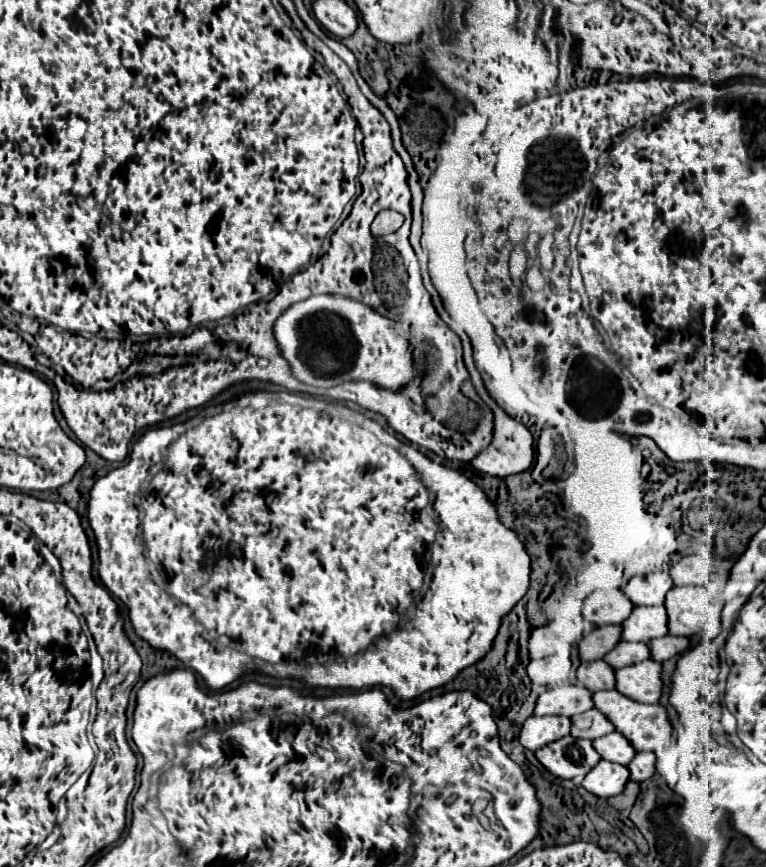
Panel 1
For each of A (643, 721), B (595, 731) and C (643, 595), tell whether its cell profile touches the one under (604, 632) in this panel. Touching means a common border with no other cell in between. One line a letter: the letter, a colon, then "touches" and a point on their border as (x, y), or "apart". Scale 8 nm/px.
A: apart
B: apart
C: apart

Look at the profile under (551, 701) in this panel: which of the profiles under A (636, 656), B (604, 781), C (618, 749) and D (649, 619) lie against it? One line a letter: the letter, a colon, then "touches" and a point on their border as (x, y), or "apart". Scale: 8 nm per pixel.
A: apart
B: apart
C: apart
D: apart

